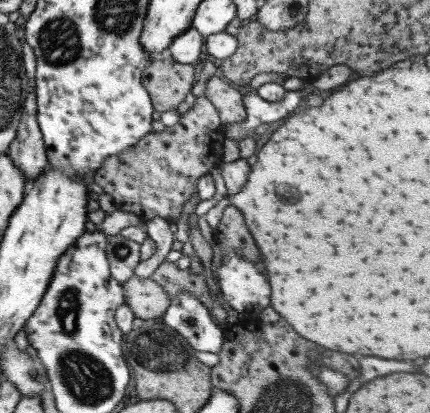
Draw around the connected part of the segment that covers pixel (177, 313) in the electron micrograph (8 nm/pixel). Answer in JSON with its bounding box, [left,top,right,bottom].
[162,293,224,352]

